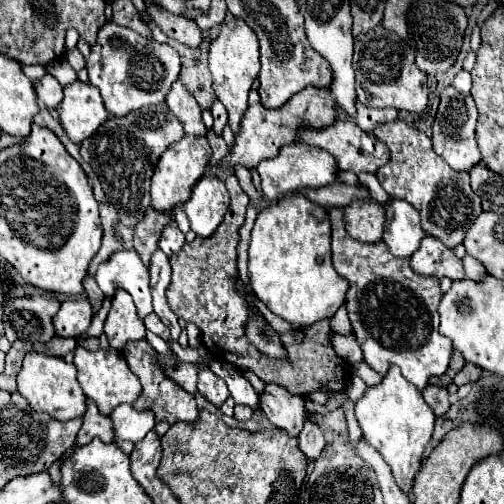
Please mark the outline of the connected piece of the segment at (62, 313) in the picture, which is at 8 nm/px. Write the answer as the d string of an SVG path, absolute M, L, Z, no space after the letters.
M66 299L54 317L56 337L66 339L84 335L90 327L90 319L92 307L88 305L88 299Z

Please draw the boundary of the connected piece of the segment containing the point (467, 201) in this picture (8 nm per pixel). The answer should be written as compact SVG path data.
M402 119L380 123L372 133L390 149L390 161L376 171L384 191L414 205L422 217L422 229L426 235L440 239L450 249L460 245L474 219L482 213L480 197L470 189L470 175L466 171L450 169L446 161L434 153L430 137Z

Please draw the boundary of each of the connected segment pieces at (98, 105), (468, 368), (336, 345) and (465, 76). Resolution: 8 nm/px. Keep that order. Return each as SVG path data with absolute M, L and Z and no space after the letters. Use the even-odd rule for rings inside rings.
M80 79L64 87L64 99L58 103L56 111L66 135L74 143L90 137L108 117L100 91Z
M466 363L464 365L464 369L460 369L460 373L456 373L456 377L454 377L454 383L460 387L460 385L464 385L464 383L474 383L478 377L480 377L480 367L476 367L476 365L472 365L472 363Z
M330 335L330 343L332 349L348 363L348 365L356 365L362 359L362 349L356 343L354 337L340 337L340 335Z
M462 69L462 71L456 75L456 79L454 79L452 85L454 85L460 93L468 95L468 93L470 93L470 87L472 87L472 77L470 77L470 73Z

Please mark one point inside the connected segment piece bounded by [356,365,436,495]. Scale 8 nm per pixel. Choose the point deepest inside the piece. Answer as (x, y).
(393, 416)

